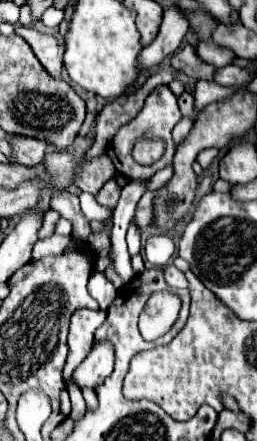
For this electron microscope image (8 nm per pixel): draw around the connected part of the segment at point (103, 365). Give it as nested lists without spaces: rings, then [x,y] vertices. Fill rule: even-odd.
[[[99,340],[93,344],[85,360],[75,368],[73,380],[79,384],[79,388],[83,386],[95,388],[113,372],[113,360],[115,360],[115,350],[111,348],[109,340]]]

